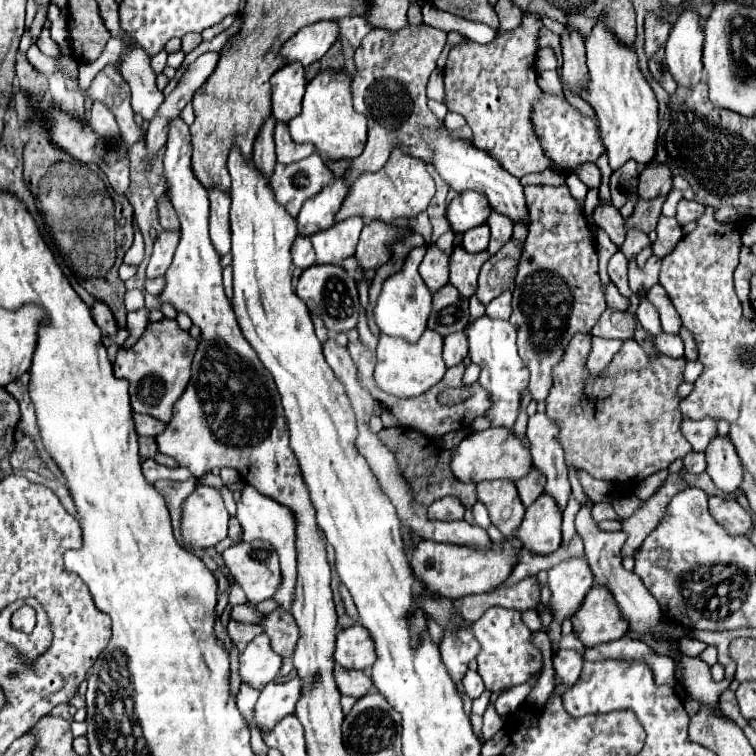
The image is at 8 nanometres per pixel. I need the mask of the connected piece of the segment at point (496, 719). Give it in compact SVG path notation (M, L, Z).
M491 705L487 711L485 711L485 715L483 715L483 737L485 739L491 739L499 729L503 727L503 723L501 723L501 717L497 715L497 711L495 711L495 707Z

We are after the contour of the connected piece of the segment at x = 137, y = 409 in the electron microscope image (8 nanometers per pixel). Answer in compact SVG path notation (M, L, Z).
M175 319L149 323L143 337L131 349L119 349L113 373L129 381L133 413L151 415L163 423L171 421L173 405L183 395L191 379L191 361L197 351L197 339L183 331Z

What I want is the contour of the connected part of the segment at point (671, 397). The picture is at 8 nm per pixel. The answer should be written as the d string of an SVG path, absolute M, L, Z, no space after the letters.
M573 335L571 343L567 343L563 359L555 365L553 387L545 399L547 415L561 427L559 441L565 449L567 463L583 467L595 479L613 481L617 493L627 493L633 489L633 479L645 479L655 471L667 469L671 461L682 459L691 451L691 445L679 429L681 397L677 395L677 389L683 383L685 359L671 359L665 355L649 357L635 341L625 341L609 367L599 377L593 377L585 367L589 345L589 335Z

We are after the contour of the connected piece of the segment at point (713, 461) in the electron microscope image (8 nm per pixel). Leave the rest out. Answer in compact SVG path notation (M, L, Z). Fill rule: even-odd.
M717 435L715 439L711 439L705 451L705 461L705 471L709 473L717 489L721 489L723 493L735 493L739 489L743 479L743 467L729 437Z

